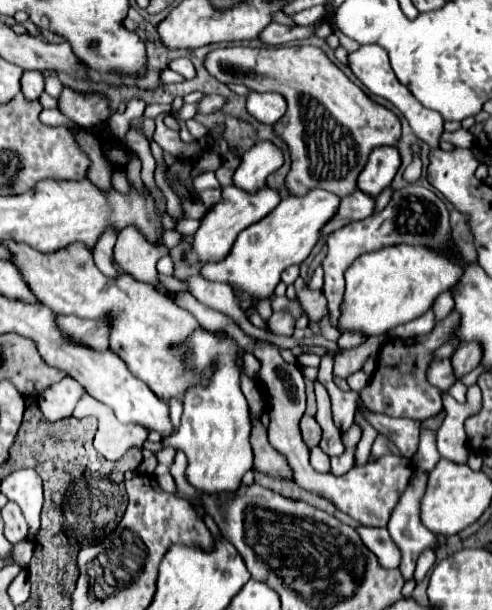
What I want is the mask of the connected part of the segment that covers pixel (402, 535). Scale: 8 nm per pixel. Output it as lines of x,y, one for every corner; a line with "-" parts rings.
422,470
414,472
408,490
402,494
388,522
388,532
402,552
400,570
406,580
412,578
420,552
438,544
436,536
424,528
424,524
420,524
420,500
426,492
426,476
428,474

